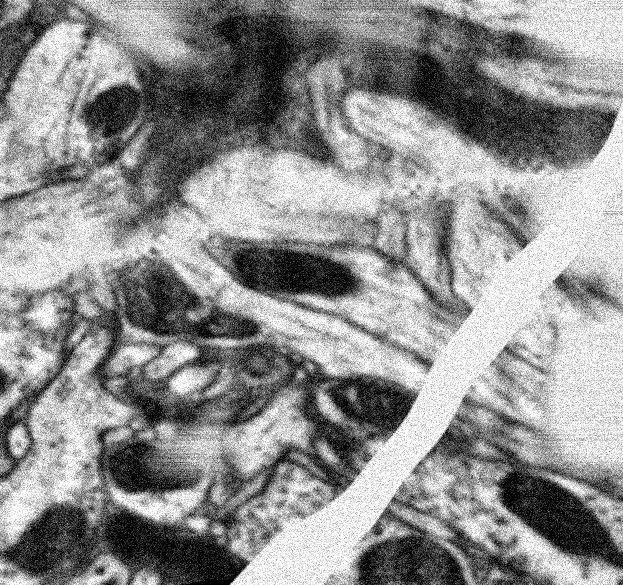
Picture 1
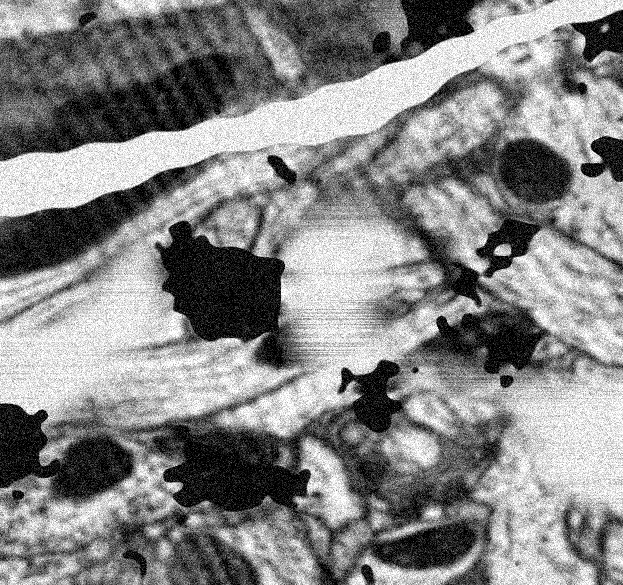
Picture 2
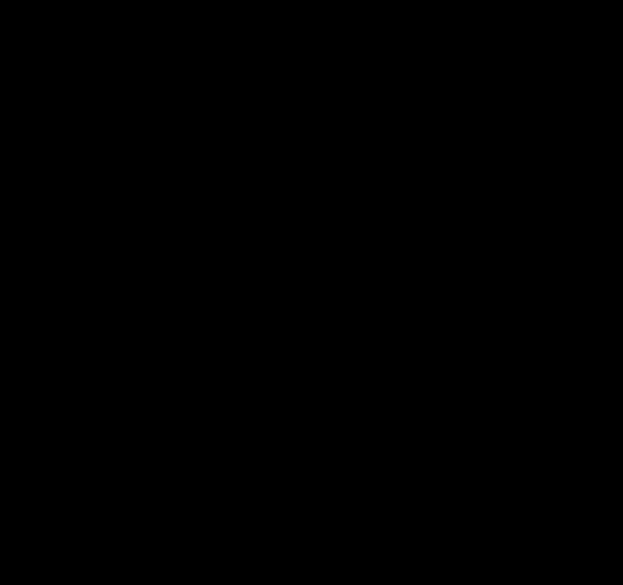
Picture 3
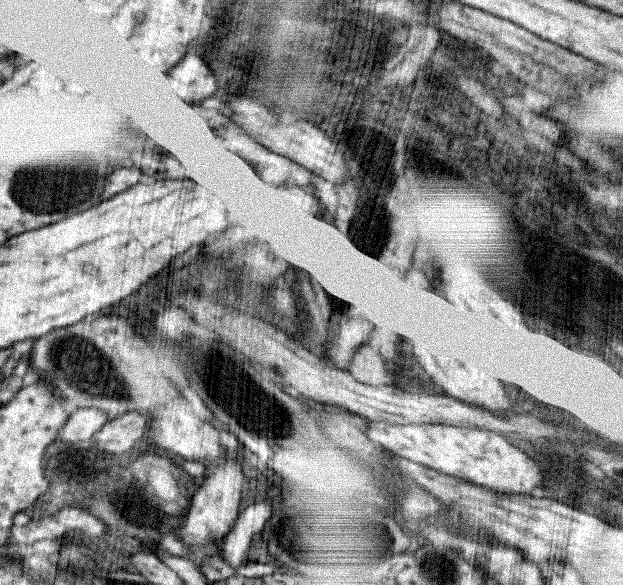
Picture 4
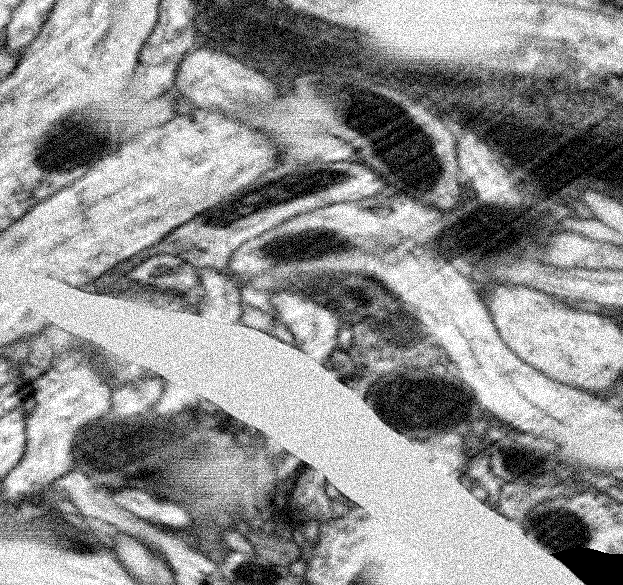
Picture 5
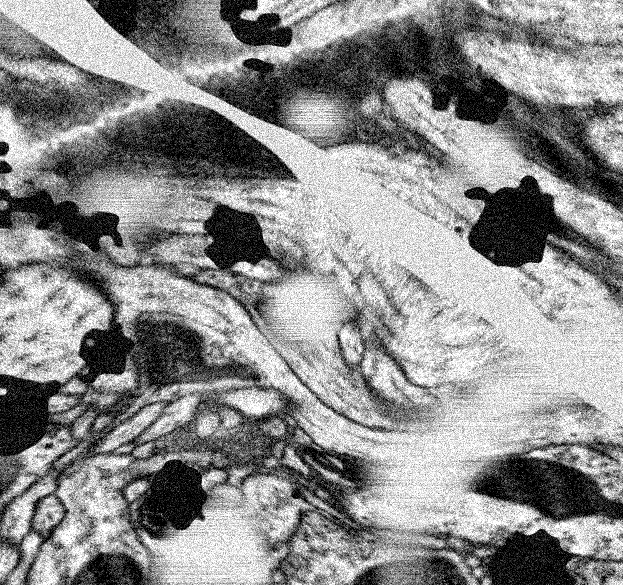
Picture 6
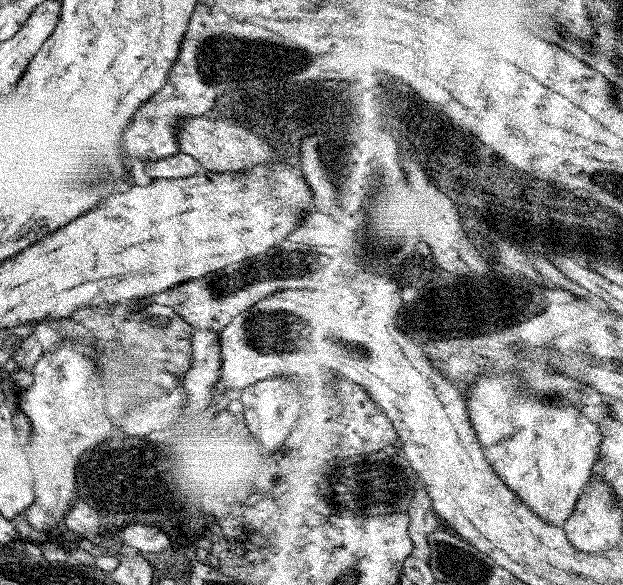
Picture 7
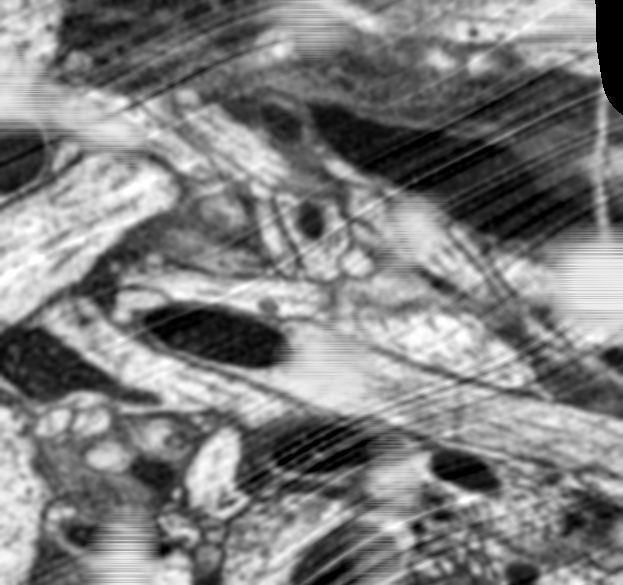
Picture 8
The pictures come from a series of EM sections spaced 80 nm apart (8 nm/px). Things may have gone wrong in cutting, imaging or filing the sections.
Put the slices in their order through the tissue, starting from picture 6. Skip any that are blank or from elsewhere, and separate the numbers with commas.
6, 1, 2, 8, 4, 5, 7

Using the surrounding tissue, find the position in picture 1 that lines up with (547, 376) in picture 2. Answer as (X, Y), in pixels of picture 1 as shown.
(96, 314)

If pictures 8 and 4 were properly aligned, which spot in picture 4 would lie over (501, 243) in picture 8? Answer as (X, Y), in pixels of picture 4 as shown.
(573, 343)

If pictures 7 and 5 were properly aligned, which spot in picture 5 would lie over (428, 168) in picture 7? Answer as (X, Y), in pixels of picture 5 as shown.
(447, 104)

